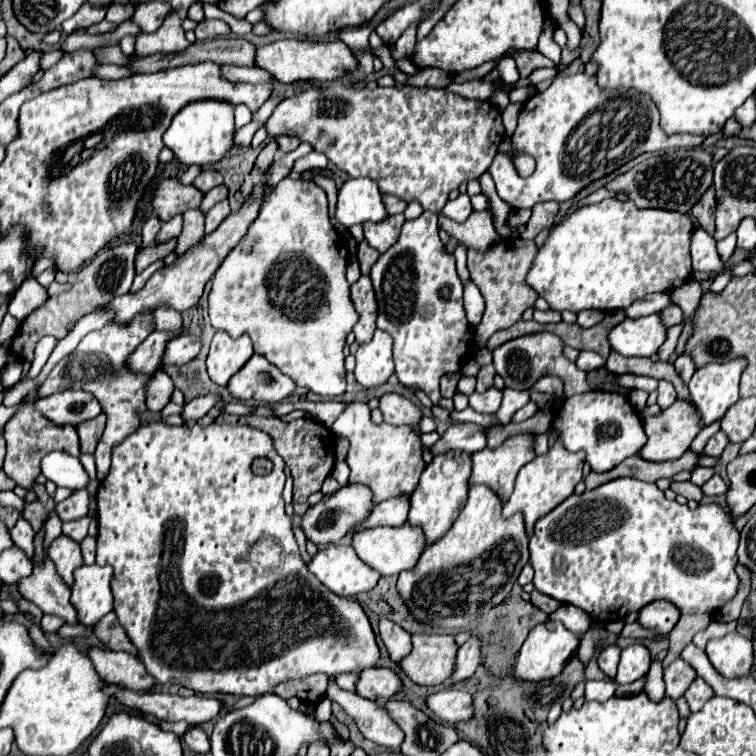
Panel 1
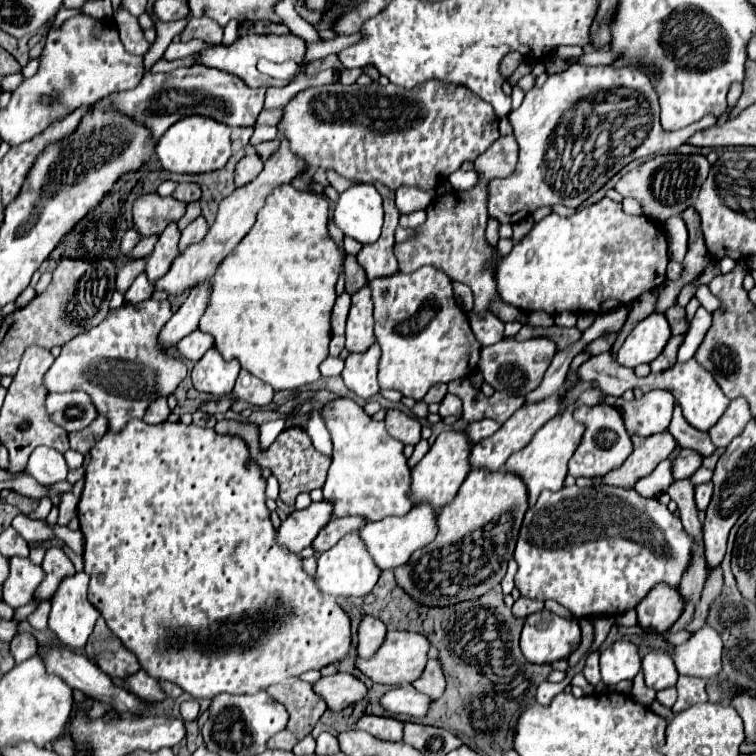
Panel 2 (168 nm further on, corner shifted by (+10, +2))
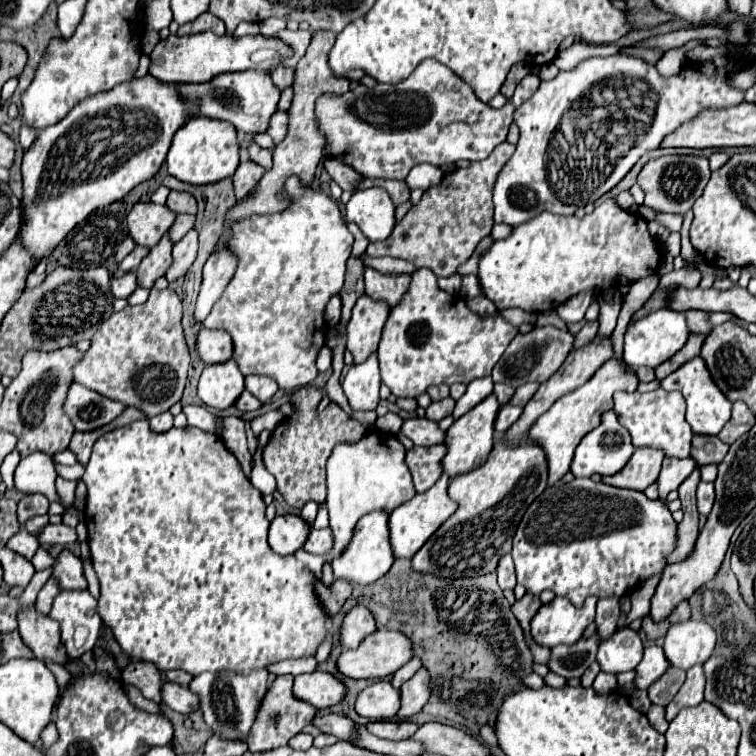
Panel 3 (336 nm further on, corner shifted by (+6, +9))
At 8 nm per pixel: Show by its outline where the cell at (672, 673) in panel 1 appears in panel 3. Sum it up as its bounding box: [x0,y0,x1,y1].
[624,645,670,695]

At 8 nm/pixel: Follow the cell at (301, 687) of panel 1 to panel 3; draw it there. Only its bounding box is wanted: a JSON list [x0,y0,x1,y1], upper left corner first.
[248,675,316,753]

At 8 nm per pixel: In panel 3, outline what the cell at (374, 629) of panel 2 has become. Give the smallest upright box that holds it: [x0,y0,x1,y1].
[340,605,376,649]

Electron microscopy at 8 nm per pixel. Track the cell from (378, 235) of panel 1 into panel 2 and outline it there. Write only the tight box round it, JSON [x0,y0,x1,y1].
[358,200,398,280]

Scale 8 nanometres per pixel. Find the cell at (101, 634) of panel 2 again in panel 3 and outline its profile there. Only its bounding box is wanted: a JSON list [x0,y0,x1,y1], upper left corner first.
[122,661,162,703]

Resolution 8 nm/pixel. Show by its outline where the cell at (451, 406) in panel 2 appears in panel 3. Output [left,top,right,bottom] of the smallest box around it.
[426,397,454,421]

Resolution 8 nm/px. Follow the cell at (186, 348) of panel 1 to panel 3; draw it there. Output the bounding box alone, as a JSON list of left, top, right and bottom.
[198,327,232,363]

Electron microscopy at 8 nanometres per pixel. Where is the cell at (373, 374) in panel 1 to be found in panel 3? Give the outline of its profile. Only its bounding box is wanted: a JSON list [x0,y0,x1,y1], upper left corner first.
[342,355,380,411]

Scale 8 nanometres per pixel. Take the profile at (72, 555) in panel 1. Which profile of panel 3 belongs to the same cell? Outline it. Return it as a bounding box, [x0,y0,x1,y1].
[52,551,88,591]

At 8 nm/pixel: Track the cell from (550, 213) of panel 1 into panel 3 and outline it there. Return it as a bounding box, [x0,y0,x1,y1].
[438,274,462,294]

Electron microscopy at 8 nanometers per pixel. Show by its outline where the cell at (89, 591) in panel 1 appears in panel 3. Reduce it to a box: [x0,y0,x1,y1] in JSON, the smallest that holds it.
[50,591,102,659]

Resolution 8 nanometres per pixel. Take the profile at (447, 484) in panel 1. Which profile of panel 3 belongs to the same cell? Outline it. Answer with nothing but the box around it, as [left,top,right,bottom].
[442,393,500,477]

